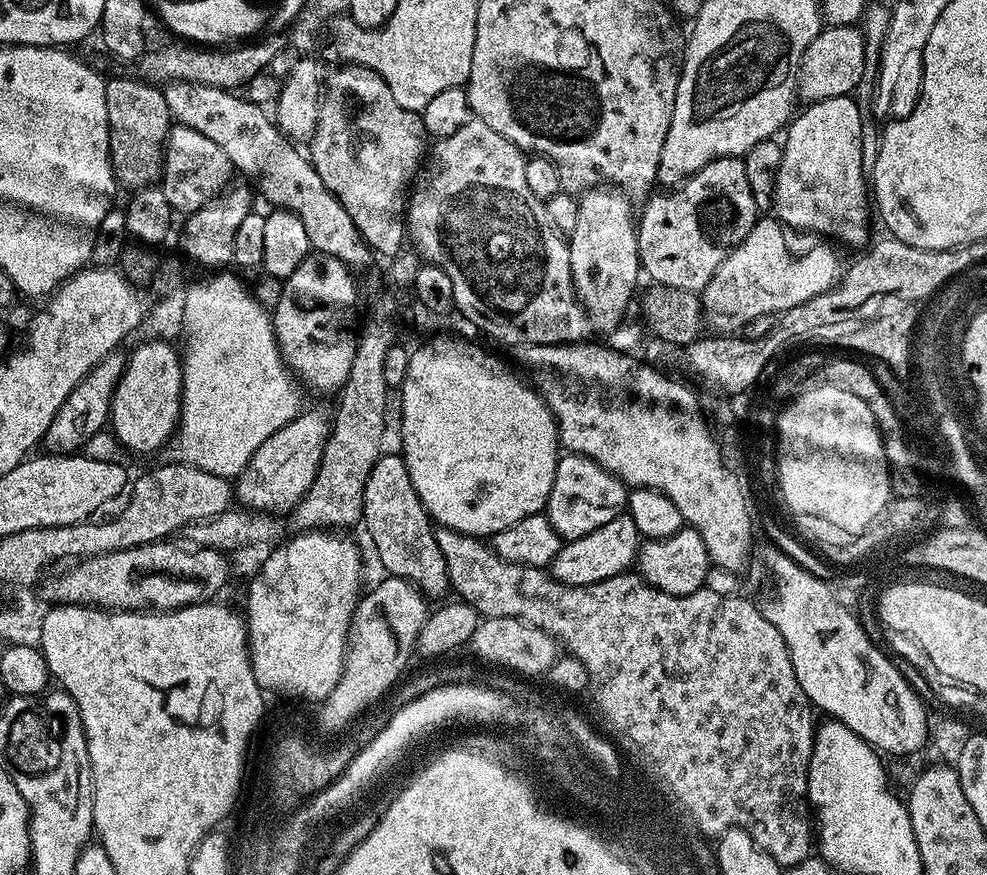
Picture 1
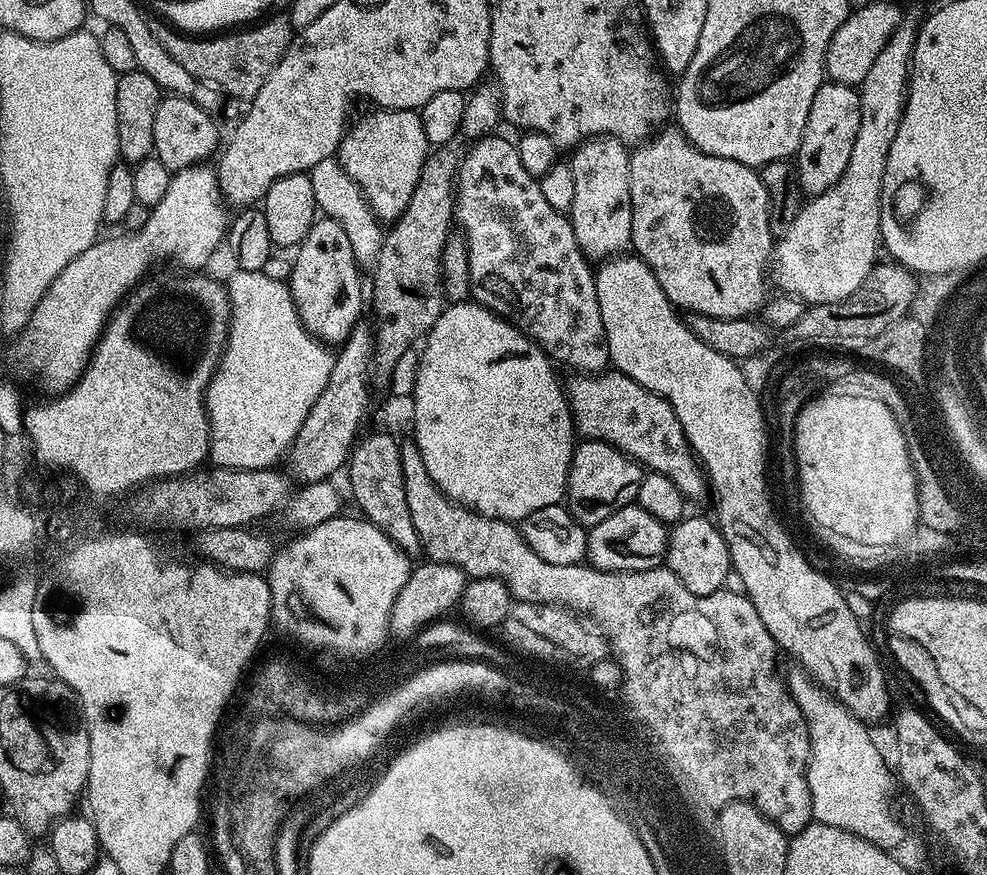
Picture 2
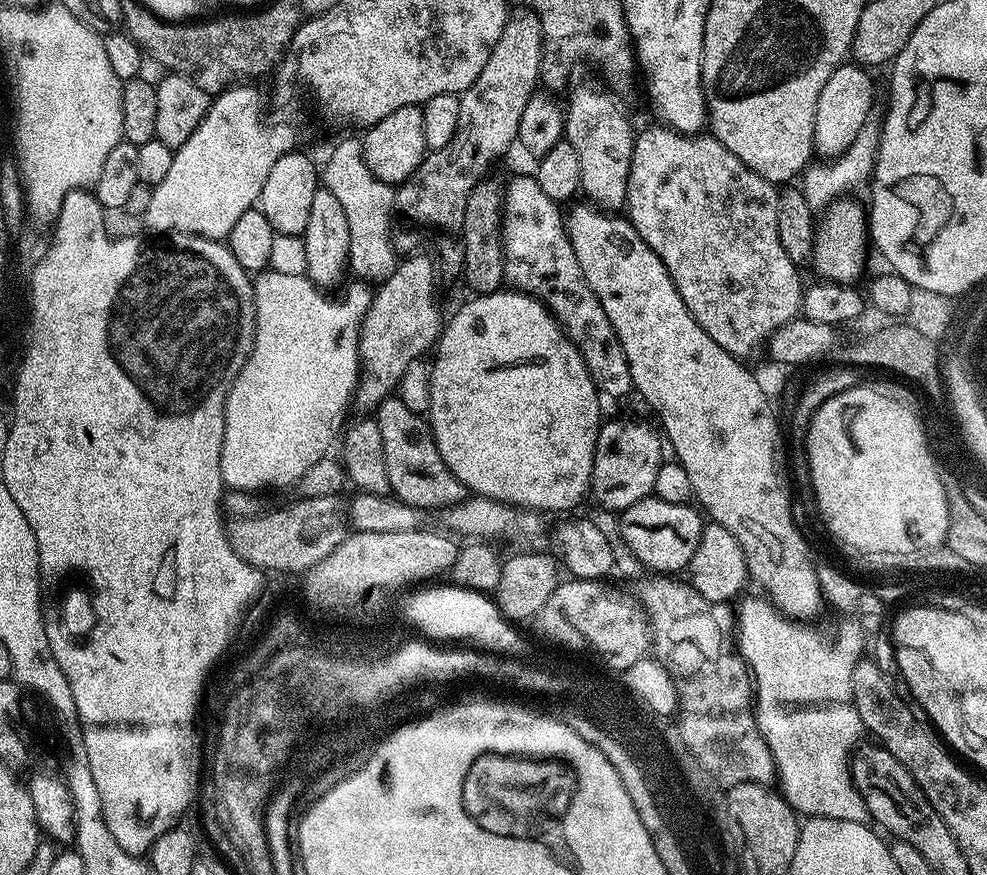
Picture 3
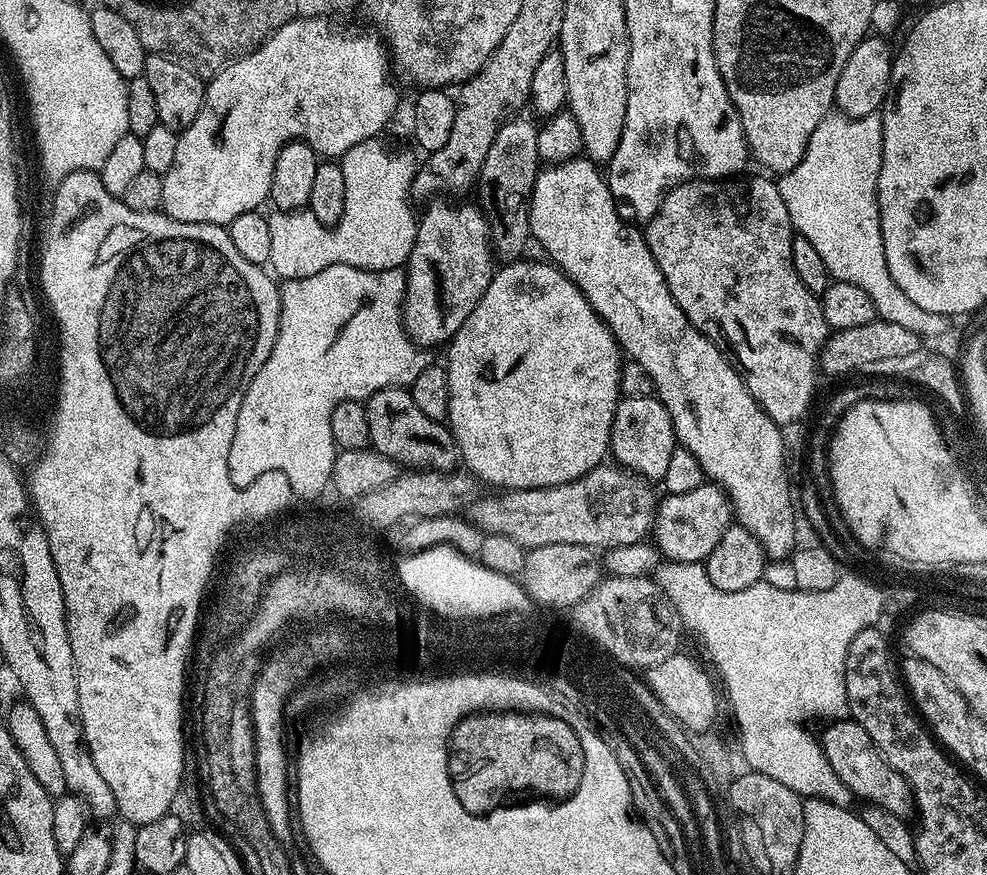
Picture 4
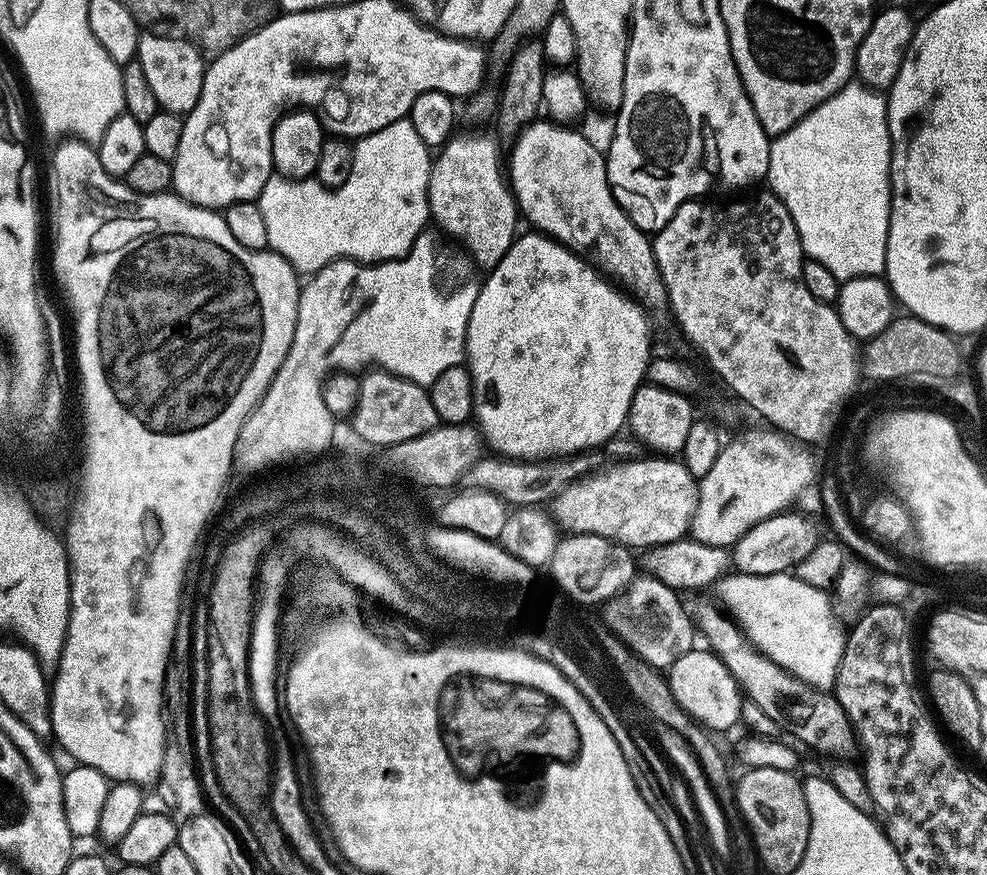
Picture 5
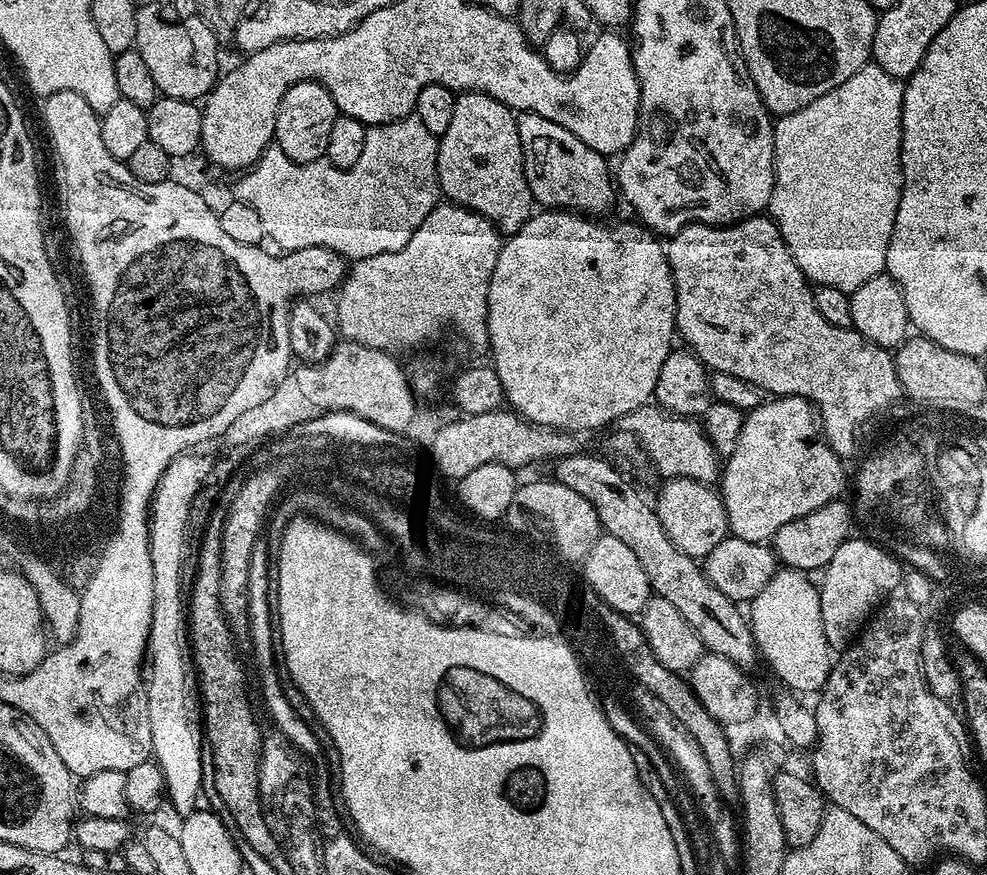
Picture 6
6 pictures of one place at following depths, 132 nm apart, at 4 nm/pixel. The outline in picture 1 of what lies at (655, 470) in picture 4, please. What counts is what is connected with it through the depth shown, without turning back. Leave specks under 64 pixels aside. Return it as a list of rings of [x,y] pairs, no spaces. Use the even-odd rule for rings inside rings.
[[[564,454],[556,461],[554,486],[548,491],[548,505],[542,510],[550,526],[558,530],[561,541],[582,538],[598,526],[606,526],[614,518],[625,515],[628,507],[629,487],[623,484],[610,470],[585,456]]]

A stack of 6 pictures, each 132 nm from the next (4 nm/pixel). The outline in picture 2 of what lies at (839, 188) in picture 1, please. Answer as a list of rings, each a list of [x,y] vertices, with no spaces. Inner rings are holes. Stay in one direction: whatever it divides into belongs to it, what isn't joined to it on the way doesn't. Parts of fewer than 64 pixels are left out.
[[[821,84],[818,94],[814,94],[814,102],[806,118],[806,130],[800,139],[800,149],[794,157],[794,171],[805,193],[822,193],[840,181],[846,170],[846,162],[850,162],[850,150],[854,150],[859,125],[859,91],[846,84]]]

